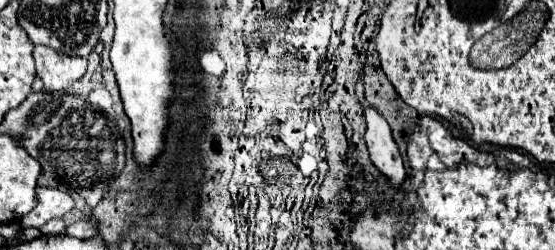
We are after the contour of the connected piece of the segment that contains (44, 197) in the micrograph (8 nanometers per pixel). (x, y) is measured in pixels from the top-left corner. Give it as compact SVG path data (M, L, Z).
M37 188L37 206L21 216L19 224L23 228L41 228L45 222L53 218L61 218L65 212L73 208L73 198L55 188Z

